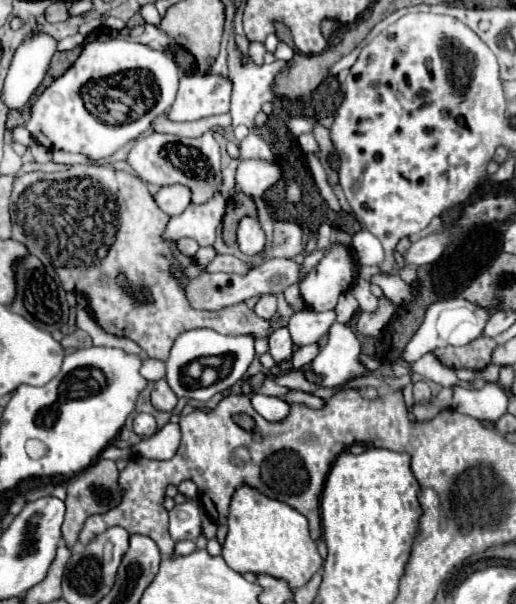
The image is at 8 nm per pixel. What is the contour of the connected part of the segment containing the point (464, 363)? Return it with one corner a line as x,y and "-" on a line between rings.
481,341
481,343
471,343
465,347
443,347
433,353
443,365
447,365
451,369
465,367
471,371
481,371
489,365
489,359
491,359
491,353
495,347
497,347
497,343
493,343
493,341

